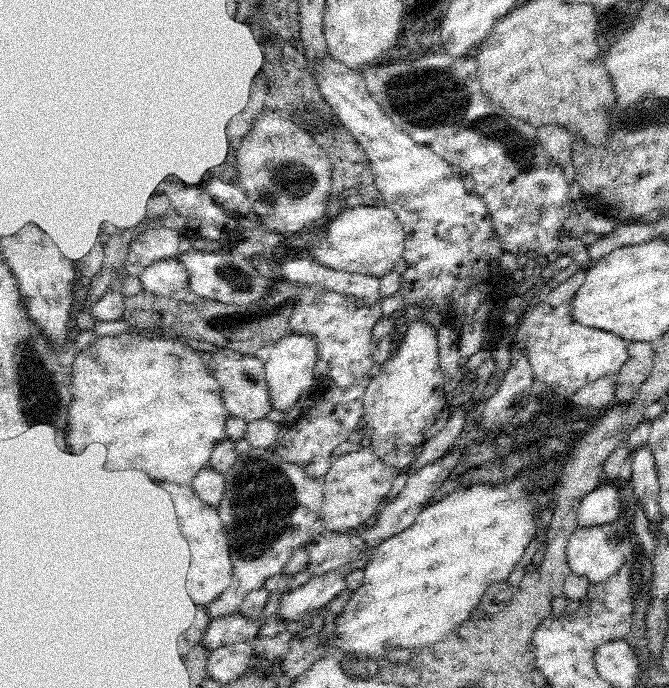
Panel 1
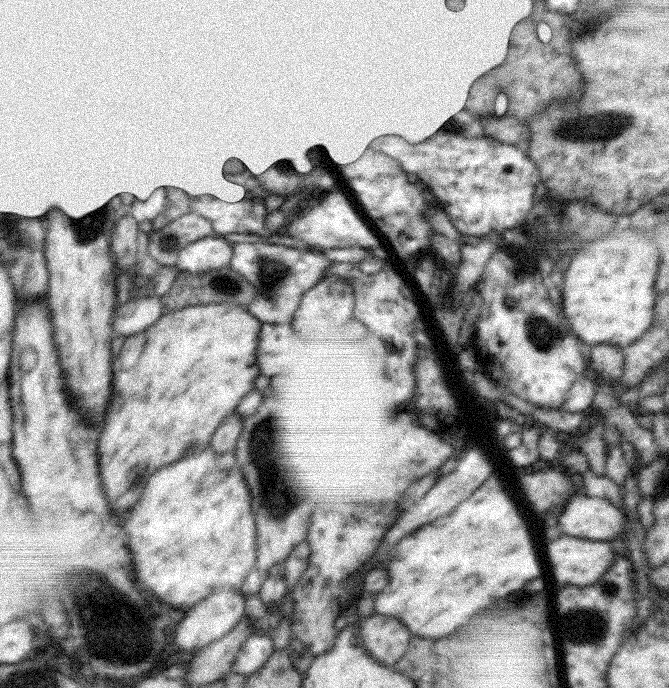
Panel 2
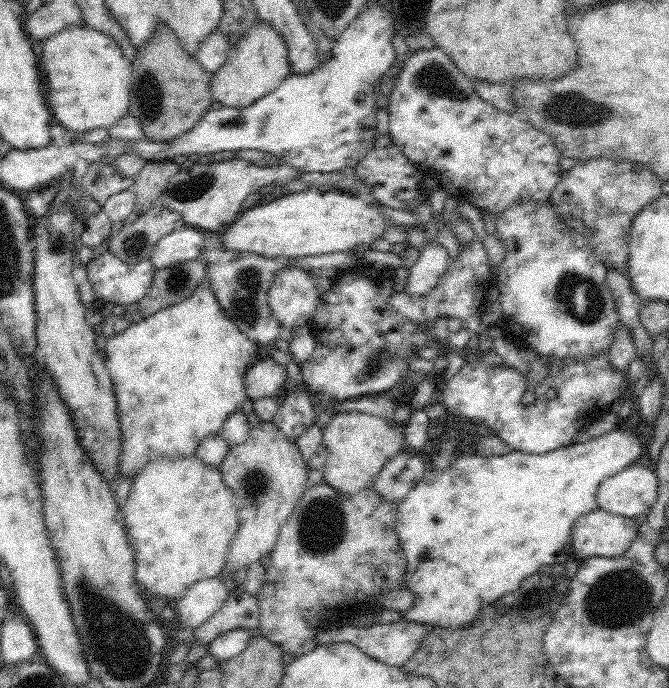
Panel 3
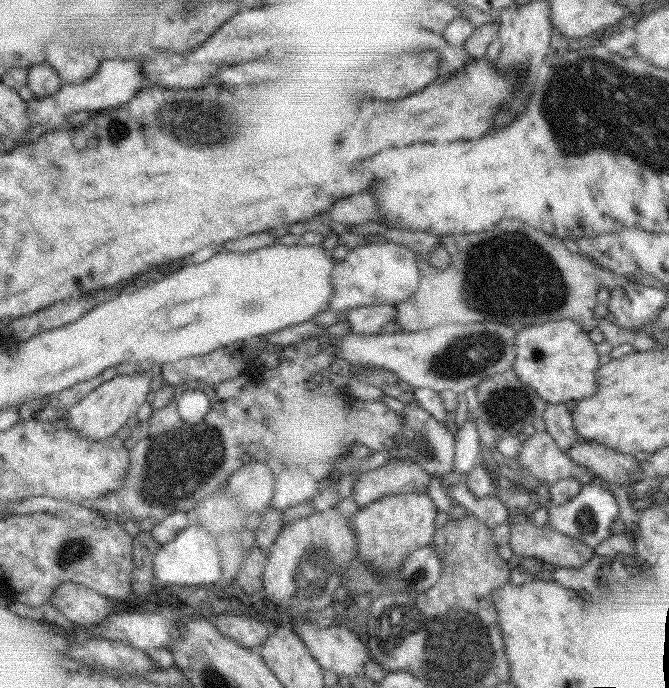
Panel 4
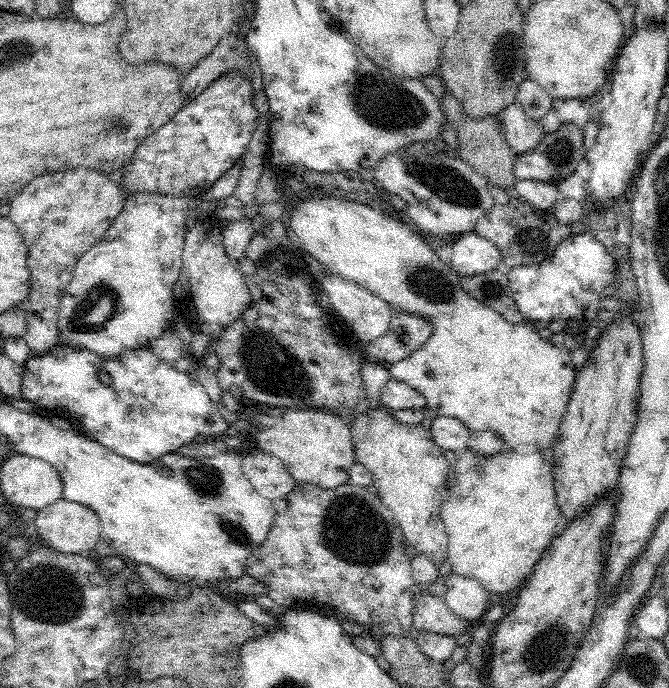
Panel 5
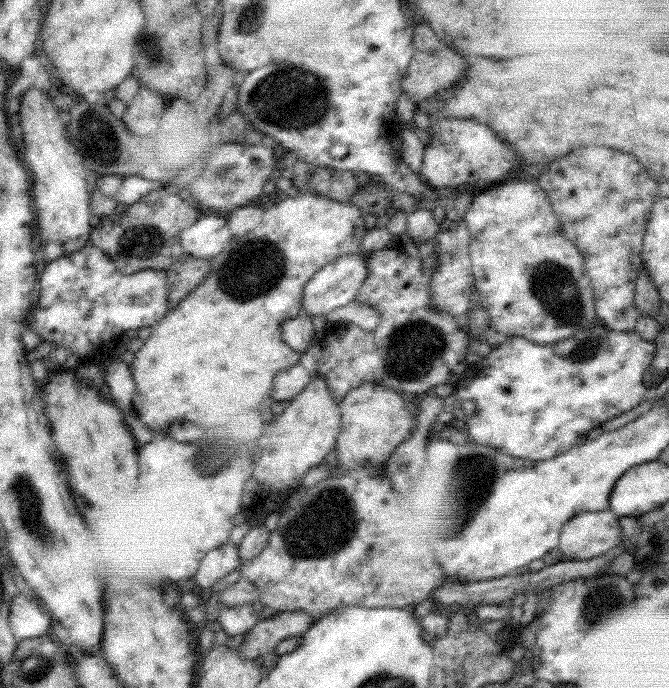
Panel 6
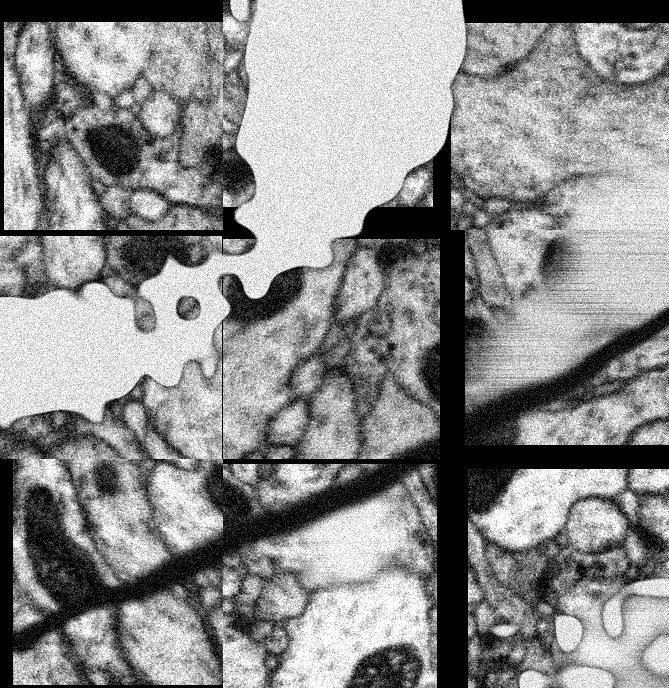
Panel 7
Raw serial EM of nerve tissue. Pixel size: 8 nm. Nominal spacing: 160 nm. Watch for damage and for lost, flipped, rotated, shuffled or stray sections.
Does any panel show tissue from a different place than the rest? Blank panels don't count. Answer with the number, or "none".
4

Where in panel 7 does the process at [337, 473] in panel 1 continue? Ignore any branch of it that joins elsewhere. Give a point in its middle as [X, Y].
[404, 434]

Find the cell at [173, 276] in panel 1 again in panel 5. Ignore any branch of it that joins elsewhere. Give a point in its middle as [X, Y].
[470, 255]

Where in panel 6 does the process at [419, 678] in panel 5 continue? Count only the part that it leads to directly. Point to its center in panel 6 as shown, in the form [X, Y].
[259, 641]

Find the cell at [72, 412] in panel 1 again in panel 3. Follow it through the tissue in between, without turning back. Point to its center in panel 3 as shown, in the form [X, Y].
[169, 379]

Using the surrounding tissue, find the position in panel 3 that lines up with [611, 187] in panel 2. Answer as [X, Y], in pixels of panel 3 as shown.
[647, 164]

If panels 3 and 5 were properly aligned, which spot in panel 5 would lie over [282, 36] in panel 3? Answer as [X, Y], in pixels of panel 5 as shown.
[367, 8]

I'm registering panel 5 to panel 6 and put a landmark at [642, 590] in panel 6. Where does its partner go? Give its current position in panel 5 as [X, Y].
[10, 579]

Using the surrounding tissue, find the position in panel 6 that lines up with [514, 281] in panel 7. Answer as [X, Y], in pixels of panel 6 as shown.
[487, 283]

